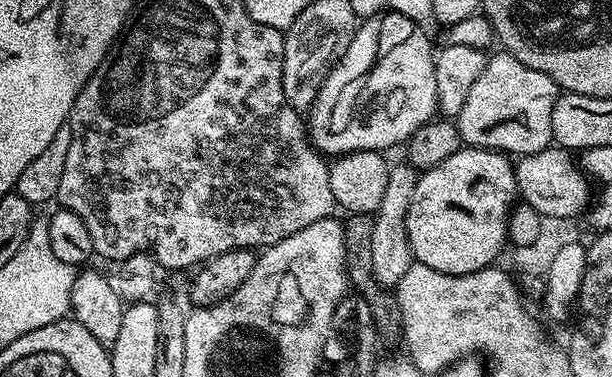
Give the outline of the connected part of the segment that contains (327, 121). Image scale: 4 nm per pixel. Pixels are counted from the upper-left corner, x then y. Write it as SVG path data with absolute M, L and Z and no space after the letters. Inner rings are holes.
M419 29L406 43L398 43L378 67L374 67L374 74L370 75L370 83L366 83L366 95L362 95L362 103L358 103L358 115L346 123L346 84L343 81L334 81L329 84L329 94L315 98L312 108L314 120L308 123L308 135L315 147L326 157L347 155L353 151L381 151L389 152L389 147L405 144L418 127L423 127L435 118L438 111L438 98L436 97L436 69L434 56L436 47L430 44L430 39L425 35L425 30Z

